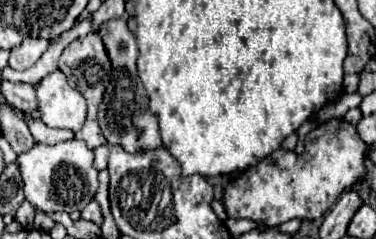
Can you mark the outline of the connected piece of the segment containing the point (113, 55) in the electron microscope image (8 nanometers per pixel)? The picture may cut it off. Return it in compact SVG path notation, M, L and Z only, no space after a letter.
M122 18L106 20L104 24L100 24L100 30L96 34L102 40L106 54L110 56L110 62L112 62L110 84L104 92L104 100L98 112L98 120L100 120L100 128L104 136L108 138L110 144L118 144L128 152L152 150L152 148L162 146L160 132L158 132L158 120L148 108L146 90L140 84L140 78L136 74L136 58L138 58L136 36L130 32L128 24Z

